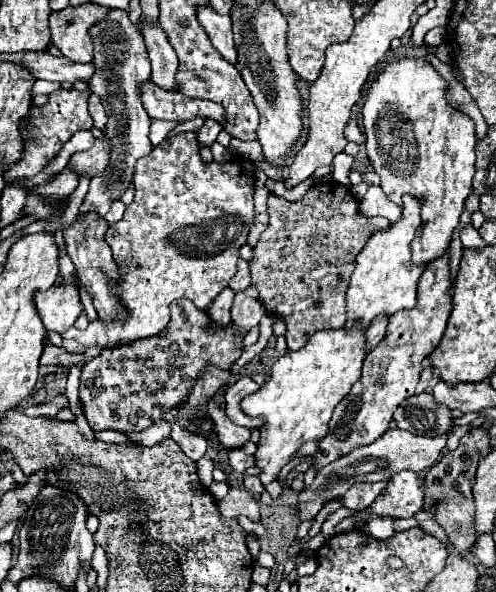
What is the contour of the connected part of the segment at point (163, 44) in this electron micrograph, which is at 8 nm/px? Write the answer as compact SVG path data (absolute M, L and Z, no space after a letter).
M141 23L141 31L145 37L147 53L151 59L151 81L159 85L161 89L173 89L175 85L175 73L179 69L177 53L171 47L169 39L165 37L165 31L161 23Z

